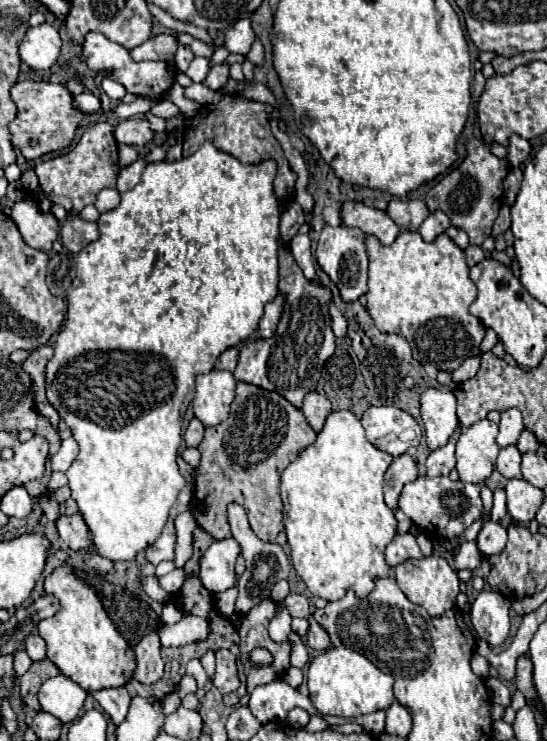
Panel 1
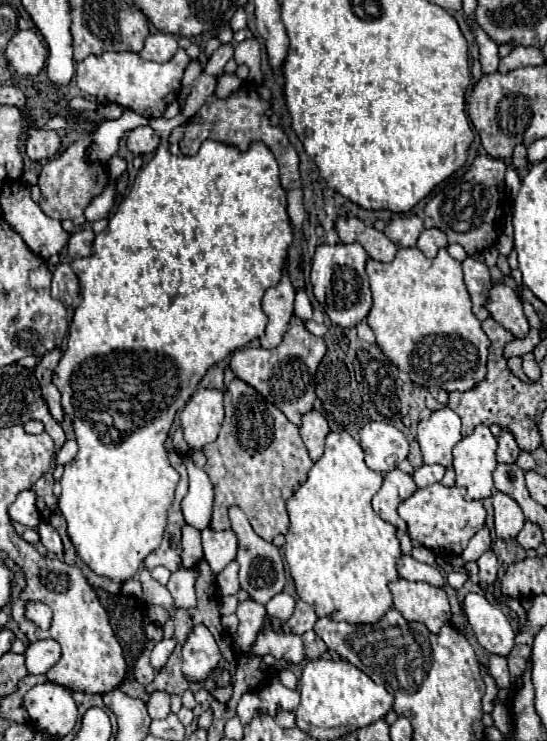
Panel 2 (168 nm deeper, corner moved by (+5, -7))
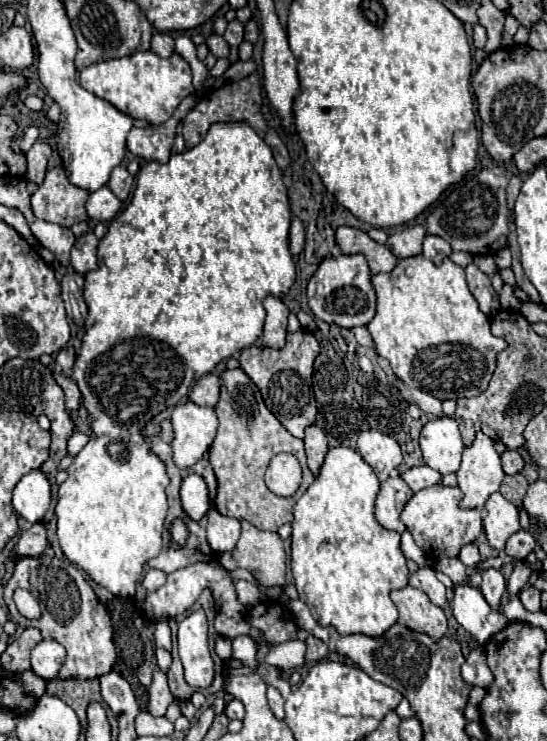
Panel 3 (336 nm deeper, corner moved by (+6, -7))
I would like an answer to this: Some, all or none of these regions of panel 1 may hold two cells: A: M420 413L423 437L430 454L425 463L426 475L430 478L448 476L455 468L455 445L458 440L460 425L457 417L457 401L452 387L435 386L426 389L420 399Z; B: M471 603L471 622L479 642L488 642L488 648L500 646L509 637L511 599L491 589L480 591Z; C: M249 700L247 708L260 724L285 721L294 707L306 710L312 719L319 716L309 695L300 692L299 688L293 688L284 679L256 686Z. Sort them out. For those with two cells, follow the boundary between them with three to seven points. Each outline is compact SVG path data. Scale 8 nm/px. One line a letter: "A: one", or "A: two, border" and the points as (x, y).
A: two, border (457, 432), (443, 445), (430, 451)
B: one
C: one

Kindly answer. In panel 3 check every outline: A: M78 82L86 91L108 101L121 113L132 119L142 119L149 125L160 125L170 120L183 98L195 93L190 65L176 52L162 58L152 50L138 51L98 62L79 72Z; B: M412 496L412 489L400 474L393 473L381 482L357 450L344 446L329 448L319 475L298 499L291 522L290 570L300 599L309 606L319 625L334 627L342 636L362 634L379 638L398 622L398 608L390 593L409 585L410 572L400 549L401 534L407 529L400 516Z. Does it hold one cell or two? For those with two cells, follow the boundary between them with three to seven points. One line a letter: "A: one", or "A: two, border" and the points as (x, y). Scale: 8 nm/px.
A: one
B: two, border (381, 482), (375, 496), (374, 517), (386, 528), (400, 534)

